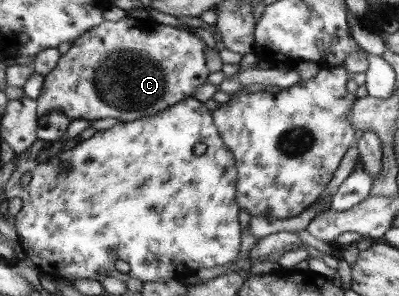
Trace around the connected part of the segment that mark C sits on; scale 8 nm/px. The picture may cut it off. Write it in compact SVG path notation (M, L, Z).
M122 18L118 21L106 21L104 20L100 25L97 25L94 29L81 33L80 37L77 37L70 43L70 47L66 49L64 53L59 54L58 61L54 68L51 69L46 75L43 75L42 89L40 95L35 99L36 105L36 119L37 126L41 124L41 120L51 112L60 113L65 117L73 119L86 119L86 121L92 121L93 119L112 118L117 119L118 122L134 121L140 118L153 117L156 113L163 111L169 106L175 105L178 101L182 101L184 98L192 97L192 91L199 85L206 82L208 77L208 69L204 64L204 44L198 35L194 36L191 32L186 30L177 29L169 25L159 24L149 18Z

